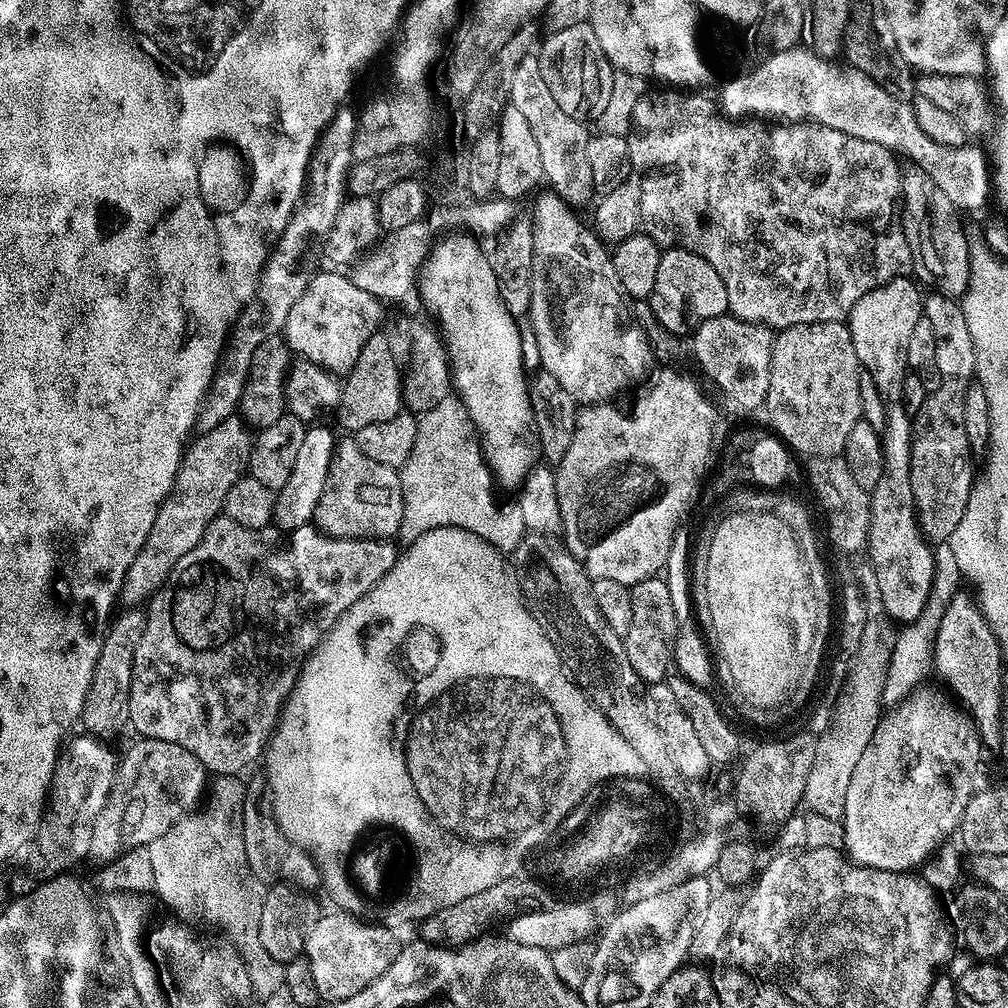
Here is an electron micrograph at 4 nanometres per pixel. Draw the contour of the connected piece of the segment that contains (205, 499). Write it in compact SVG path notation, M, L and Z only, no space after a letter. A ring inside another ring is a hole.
M236 414L230 416L213 423L216 424L213 428L206 429L200 437L197 435L185 447L172 491L160 503L158 518L154 518L154 526L150 526L150 534L142 550L138 550L124 579L124 587L120 589L119 599L125 600L125 605L139 605L159 590L166 582L170 570L174 570L174 562L178 562L182 554L190 554L190 550L198 546L211 520L221 515L226 494L230 494L230 486L234 486L234 482L242 475L240 444L247 445L250 440L243 419Z

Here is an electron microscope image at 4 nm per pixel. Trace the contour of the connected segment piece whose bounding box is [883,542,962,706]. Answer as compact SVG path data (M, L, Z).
M940 542L935 545L934 555L934 578L932 579L926 606L923 607L922 614L901 631L904 633L895 637L889 654L888 669L883 680L883 703L888 706L903 704L919 689L916 687L927 678L928 672L930 676L933 671L932 651L938 634L938 626L942 624L942 614L946 612L946 606L950 604L950 598L956 592L961 591L962 588L962 584L960 584L962 573L958 561L954 558L954 550L950 550L950 546L946 542Z

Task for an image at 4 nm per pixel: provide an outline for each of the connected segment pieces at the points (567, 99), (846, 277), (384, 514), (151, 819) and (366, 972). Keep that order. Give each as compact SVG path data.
M583 23L561 32L553 31L551 35L545 38L544 45L543 40L539 45L542 82L546 82L550 94L554 94L554 102L558 102L558 106L562 106L570 118L587 121L591 112L592 115L599 113L606 99L606 88L600 85L601 61L594 51L596 33L587 23Z
M660 90L642 100L637 99L632 105L630 131L627 133L630 150L630 166L626 179L614 190L599 197L600 205L596 208L596 228L604 240L619 242L627 236L648 236L667 250L673 246L685 248L710 262L718 270L718 278L726 286L728 312L740 320L750 320L764 324L767 328L779 330L795 324L821 324L822 322L847 321L852 313L854 302L870 290L882 286L899 276L908 276L913 271L914 261L908 239L902 223L902 195L900 178L901 161L885 146L875 142L862 141L848 137L839 130L828 129L814 123L789 123L787 126L772 126L768 133L760 128L747 128L744 122L731 124L729 119L718 113L712 104L700 94L685 94L680 90Z
M341 439L332 453L330 470L314 517L315 527L328 536L347 540L383 540L399 533L402 490L397 469L382 466L358 450L355 439Z
M136 738L133 741L133 744L125 752L122 752L122 755L119 757L116 765L116 773L114 774L114 786L110 790L106 806L102 806L102 814L98 814L98 818L94 822L94 838L90 838L90 846L92 847L91 855L93 857L97 856L100 862L111 861L124 852L129 851L131 848L142 847L150 844L154 839L161 838L162 834L170 831L176 823L183 821L189 815L187 812L199 802L200 795L203 792L205 795L206 785L210 780L209 773L200 765L198 758L194 758L194 754L182 750L182 746L171 744L170 742L162 742L161 740L145 740L143 738Z
M343 910L332 912L329 916L322 916L308 929L302 956L310 964L321 1001L338 1002L342 998L351 998L353 994L358 994L358 990L370 986L370 982L374 982L374 978L380 977L385 972L386 966L390 966L390 962L394 962L398 951L398 943L396 944L396 936L392 933L395 931L379 922L363 924L362 921L355 920L355 915Z

